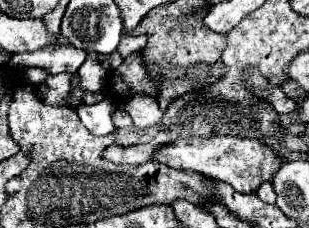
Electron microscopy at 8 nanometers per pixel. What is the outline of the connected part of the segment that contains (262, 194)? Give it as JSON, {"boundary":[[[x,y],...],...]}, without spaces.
{"boundary":[[[264,182],[261,184],[257,192],[258,197],[265,203],[275,204],[276,193],[274,191],[273,185],[270,182]]]}

